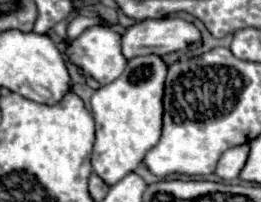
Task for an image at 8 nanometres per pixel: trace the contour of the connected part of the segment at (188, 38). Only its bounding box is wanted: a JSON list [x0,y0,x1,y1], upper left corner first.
[122,18,200,60]

